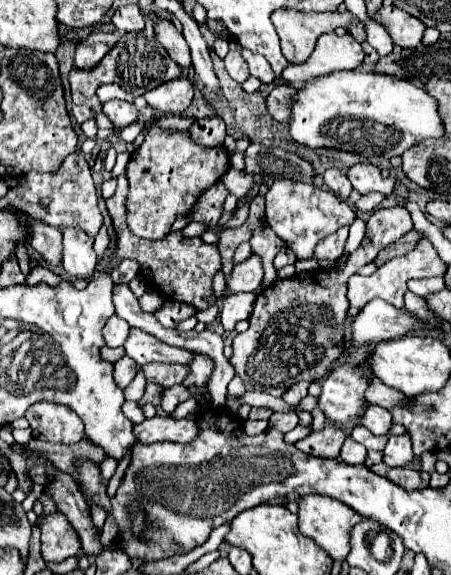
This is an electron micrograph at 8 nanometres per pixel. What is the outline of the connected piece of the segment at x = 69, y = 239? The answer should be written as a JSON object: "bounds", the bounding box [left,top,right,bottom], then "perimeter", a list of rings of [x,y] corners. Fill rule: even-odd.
{"bounds":[62,229,96,279],"perimeter":[[[62,229],[64,233],[64,257],[62,267],[76,279],[90,279],[96,267],[96,253],[92,249],[94,239],[76,229]]]}

